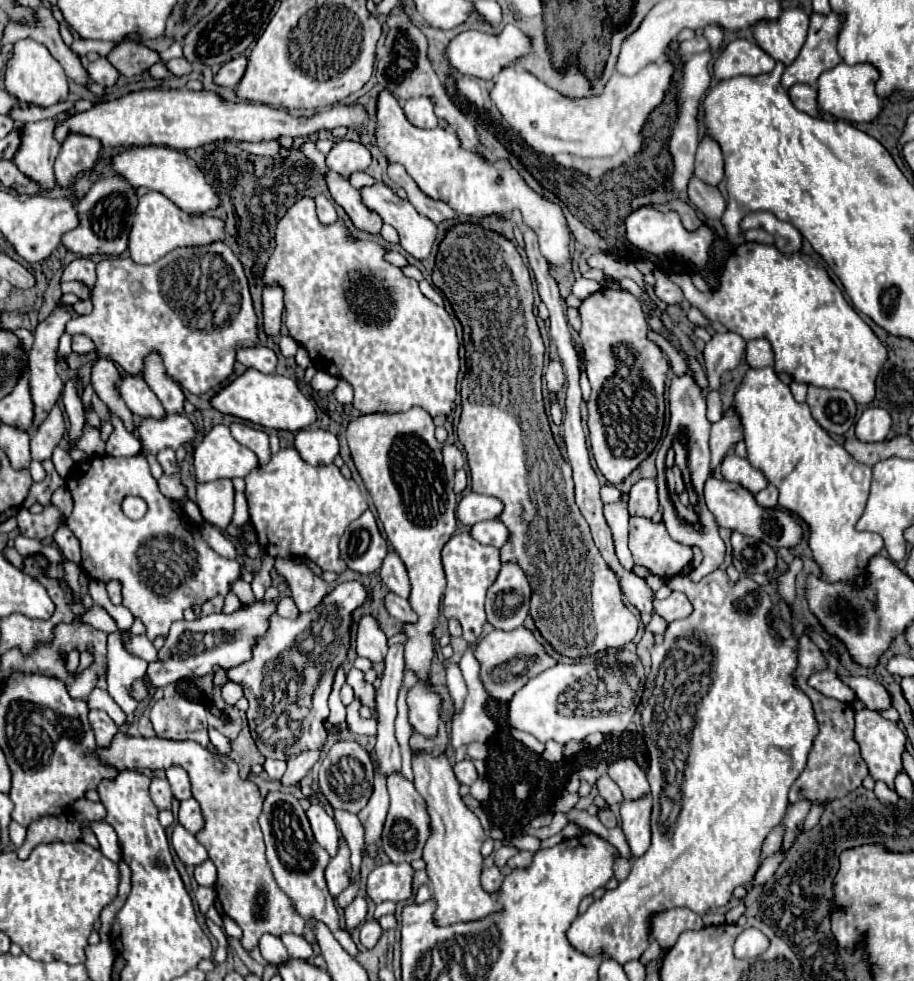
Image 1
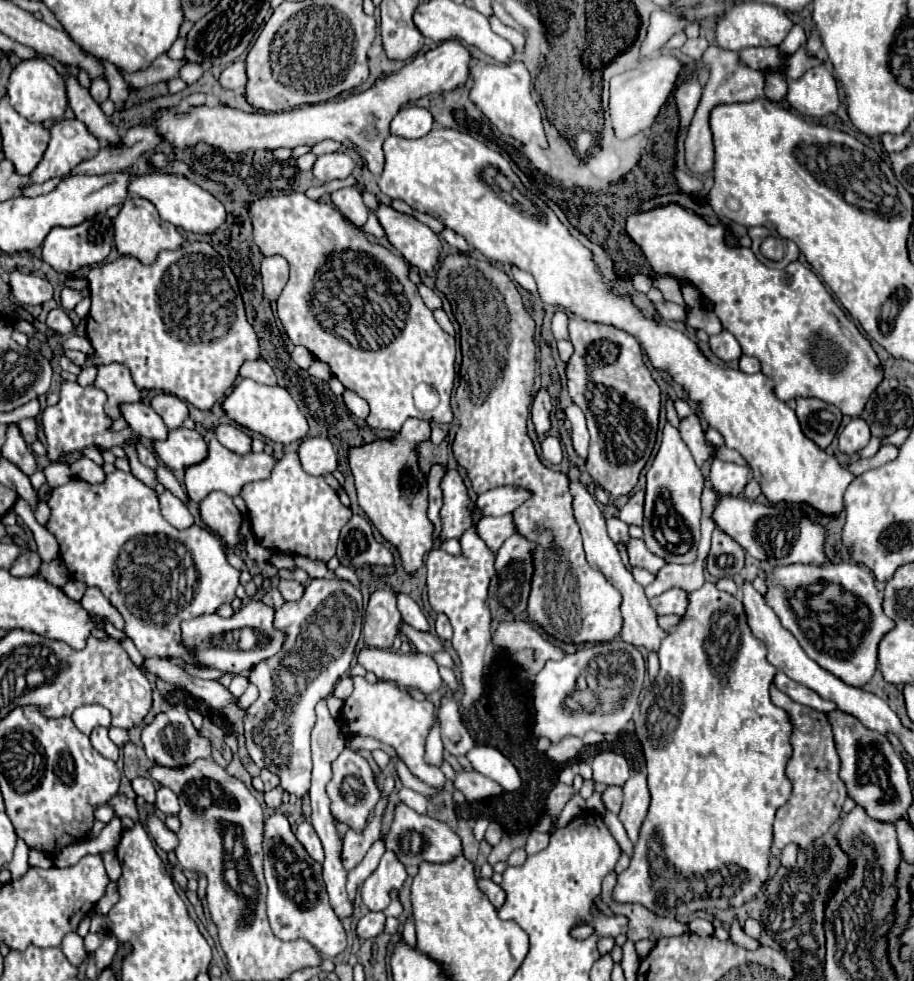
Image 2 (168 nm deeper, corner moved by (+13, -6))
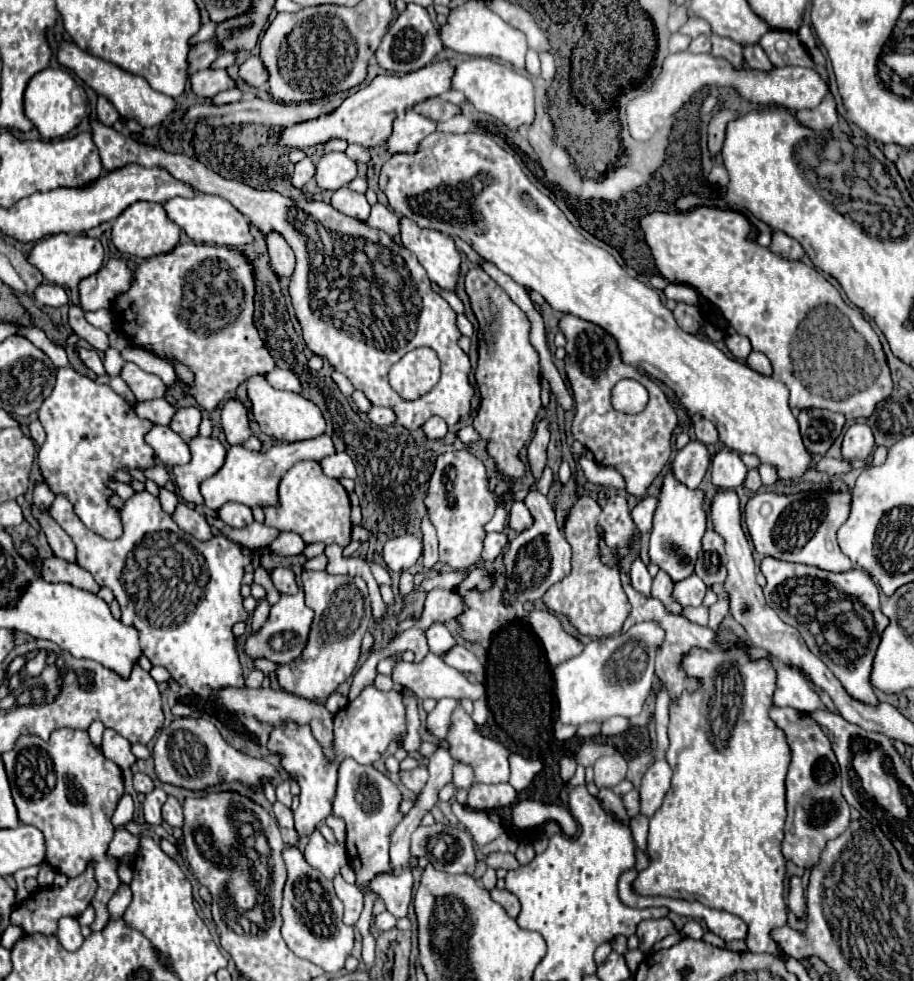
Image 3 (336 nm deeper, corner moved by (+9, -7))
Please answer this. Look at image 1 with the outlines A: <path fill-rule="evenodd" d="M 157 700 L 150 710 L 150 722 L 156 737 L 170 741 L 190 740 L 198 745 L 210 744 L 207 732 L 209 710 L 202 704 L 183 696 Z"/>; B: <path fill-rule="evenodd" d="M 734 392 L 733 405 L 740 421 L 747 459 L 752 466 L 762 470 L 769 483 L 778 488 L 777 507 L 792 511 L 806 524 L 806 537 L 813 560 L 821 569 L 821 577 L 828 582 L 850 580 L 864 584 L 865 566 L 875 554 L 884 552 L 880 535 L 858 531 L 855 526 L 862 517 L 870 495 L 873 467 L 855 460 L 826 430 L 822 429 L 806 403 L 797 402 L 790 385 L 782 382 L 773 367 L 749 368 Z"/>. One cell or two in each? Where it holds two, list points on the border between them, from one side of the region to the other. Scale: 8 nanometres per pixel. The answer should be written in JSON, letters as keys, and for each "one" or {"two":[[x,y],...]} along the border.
{"A":"one","B":"one"}

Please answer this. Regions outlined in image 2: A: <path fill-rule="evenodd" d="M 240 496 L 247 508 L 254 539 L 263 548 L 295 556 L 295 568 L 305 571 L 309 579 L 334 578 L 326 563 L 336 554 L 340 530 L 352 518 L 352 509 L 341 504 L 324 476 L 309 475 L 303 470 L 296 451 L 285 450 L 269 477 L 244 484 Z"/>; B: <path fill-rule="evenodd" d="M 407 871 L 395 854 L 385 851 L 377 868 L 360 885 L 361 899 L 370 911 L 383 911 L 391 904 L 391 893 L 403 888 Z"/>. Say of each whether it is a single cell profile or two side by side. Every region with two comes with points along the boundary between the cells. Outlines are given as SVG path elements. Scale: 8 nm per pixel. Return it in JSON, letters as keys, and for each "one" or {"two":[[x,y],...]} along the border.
{"A":{"two":[[295,556],[303,555],[309,559],[325,563]]},"B":"one"}

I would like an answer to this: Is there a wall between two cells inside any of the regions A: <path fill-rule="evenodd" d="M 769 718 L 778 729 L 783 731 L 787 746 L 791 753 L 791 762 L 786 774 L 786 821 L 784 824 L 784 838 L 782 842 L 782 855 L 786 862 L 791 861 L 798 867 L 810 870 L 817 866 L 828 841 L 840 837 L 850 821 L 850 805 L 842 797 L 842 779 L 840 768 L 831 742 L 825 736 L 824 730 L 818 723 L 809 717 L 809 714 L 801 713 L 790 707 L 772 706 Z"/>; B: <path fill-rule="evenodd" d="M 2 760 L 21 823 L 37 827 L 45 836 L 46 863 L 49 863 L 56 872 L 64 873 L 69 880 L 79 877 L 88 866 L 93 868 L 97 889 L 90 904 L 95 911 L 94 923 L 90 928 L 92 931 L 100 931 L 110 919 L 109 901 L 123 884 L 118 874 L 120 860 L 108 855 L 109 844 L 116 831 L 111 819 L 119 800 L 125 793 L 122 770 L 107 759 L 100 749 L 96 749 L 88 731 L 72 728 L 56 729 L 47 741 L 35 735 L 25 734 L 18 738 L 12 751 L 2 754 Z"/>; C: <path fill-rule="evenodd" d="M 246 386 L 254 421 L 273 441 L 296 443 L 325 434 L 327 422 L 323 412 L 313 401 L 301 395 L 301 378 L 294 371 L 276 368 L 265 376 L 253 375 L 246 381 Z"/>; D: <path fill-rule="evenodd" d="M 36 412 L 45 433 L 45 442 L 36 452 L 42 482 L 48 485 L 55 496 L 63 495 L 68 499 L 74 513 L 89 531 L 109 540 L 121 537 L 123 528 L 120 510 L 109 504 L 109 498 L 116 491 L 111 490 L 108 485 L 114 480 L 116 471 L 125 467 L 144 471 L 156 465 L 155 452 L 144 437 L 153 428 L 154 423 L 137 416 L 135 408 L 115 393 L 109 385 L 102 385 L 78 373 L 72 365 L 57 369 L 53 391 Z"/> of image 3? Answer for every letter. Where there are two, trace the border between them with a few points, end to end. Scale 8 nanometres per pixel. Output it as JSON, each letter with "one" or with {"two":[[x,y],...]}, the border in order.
{"A":"one","B":"one","C":{"two":[[264,376],[275,388],[291,390],[300,394]]},"D":"one"}

